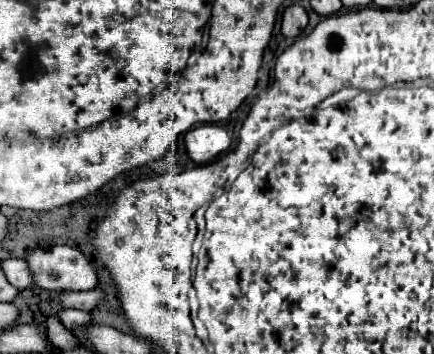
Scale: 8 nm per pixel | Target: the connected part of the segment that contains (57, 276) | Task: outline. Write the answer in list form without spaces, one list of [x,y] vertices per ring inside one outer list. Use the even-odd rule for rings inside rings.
[[[68,245],[34,249],[26,255],[26,263],[34,273],[34,283],[48,291],[90,291],[98,285],[92,261]]]

